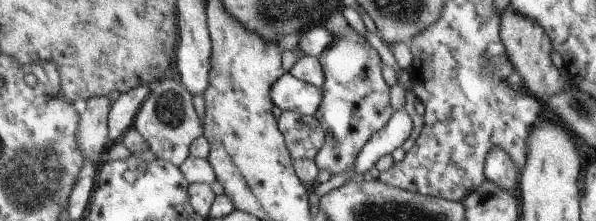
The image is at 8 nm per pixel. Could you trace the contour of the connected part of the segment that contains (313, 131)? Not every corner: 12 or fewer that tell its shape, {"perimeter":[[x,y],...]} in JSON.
{"perimeter":[[282,111],[293,159],[315,161],[327,142],[318,117]]}

